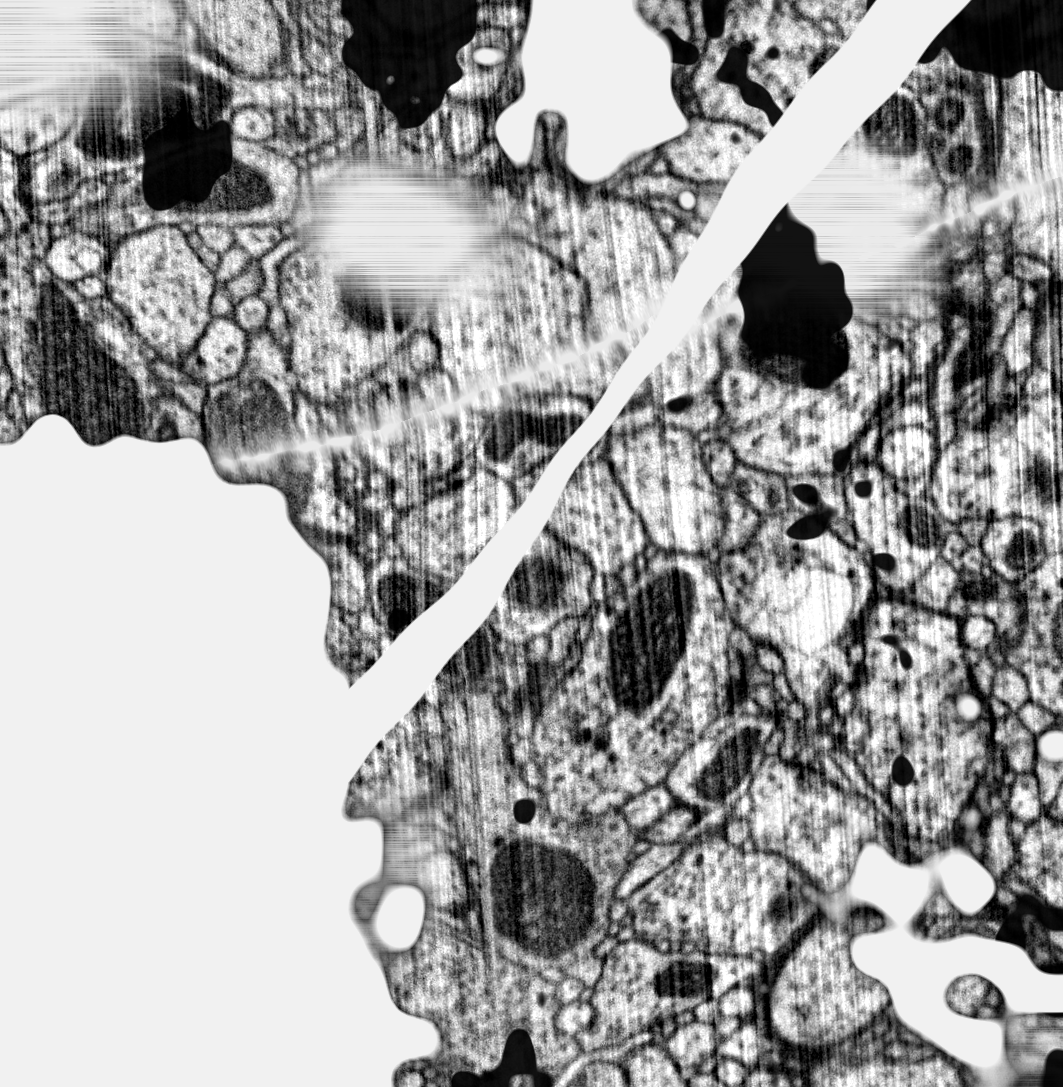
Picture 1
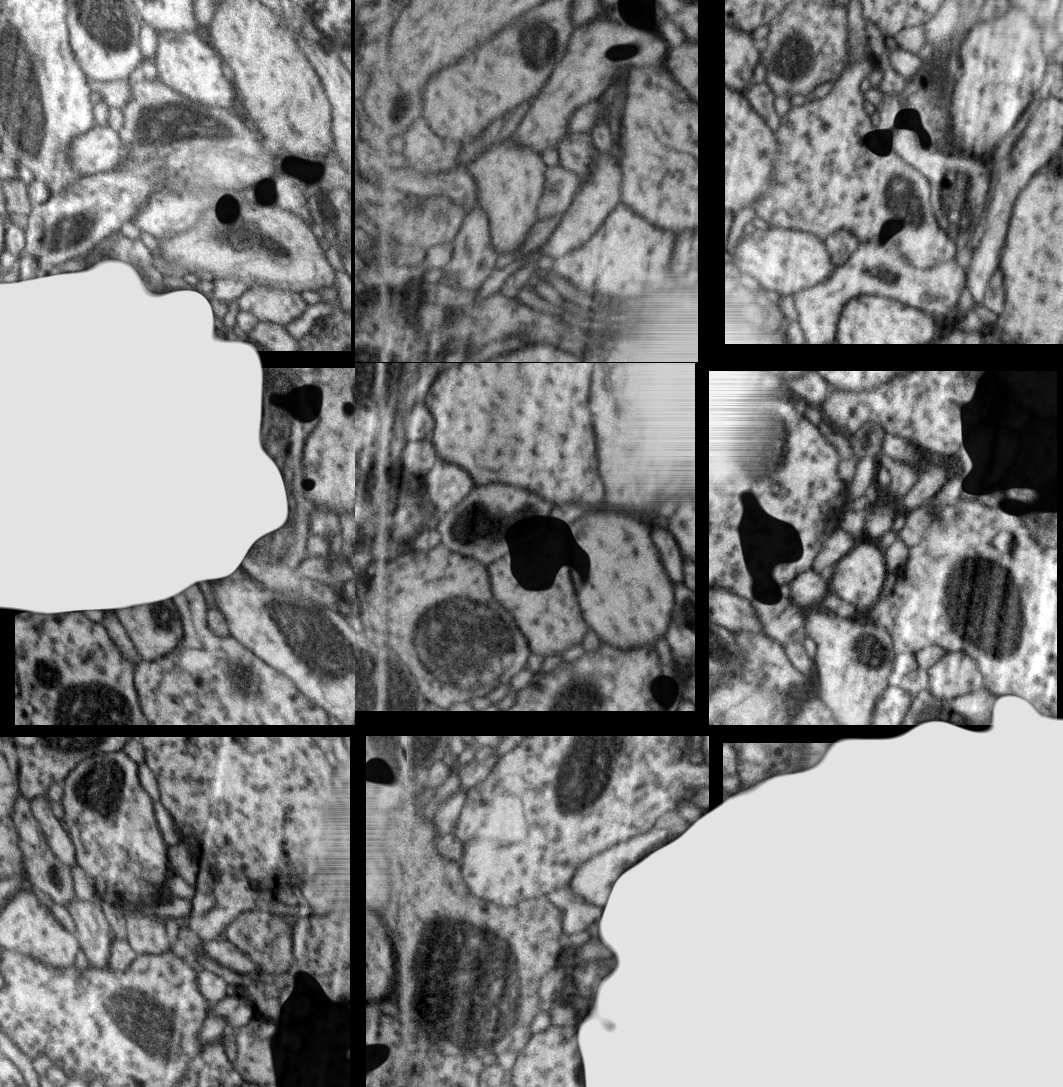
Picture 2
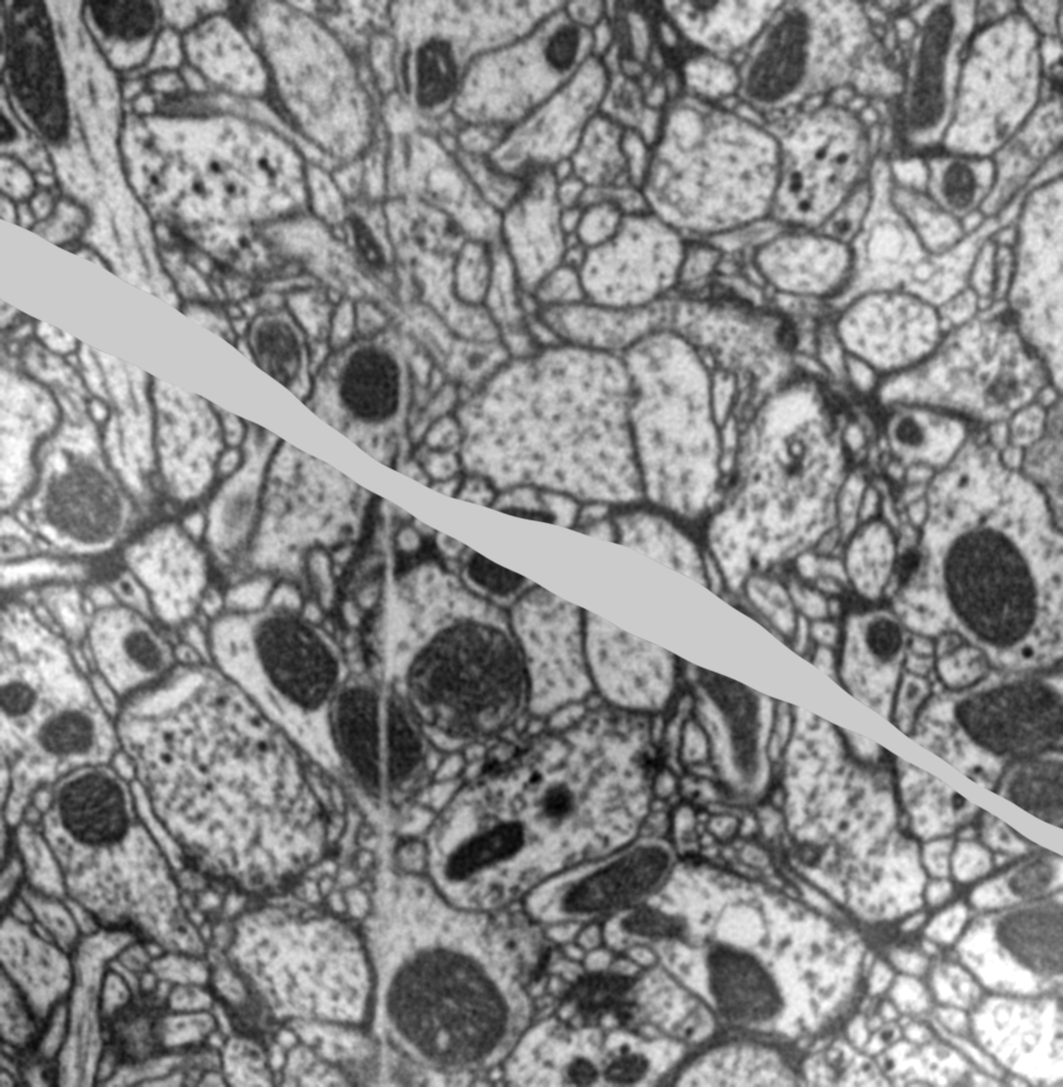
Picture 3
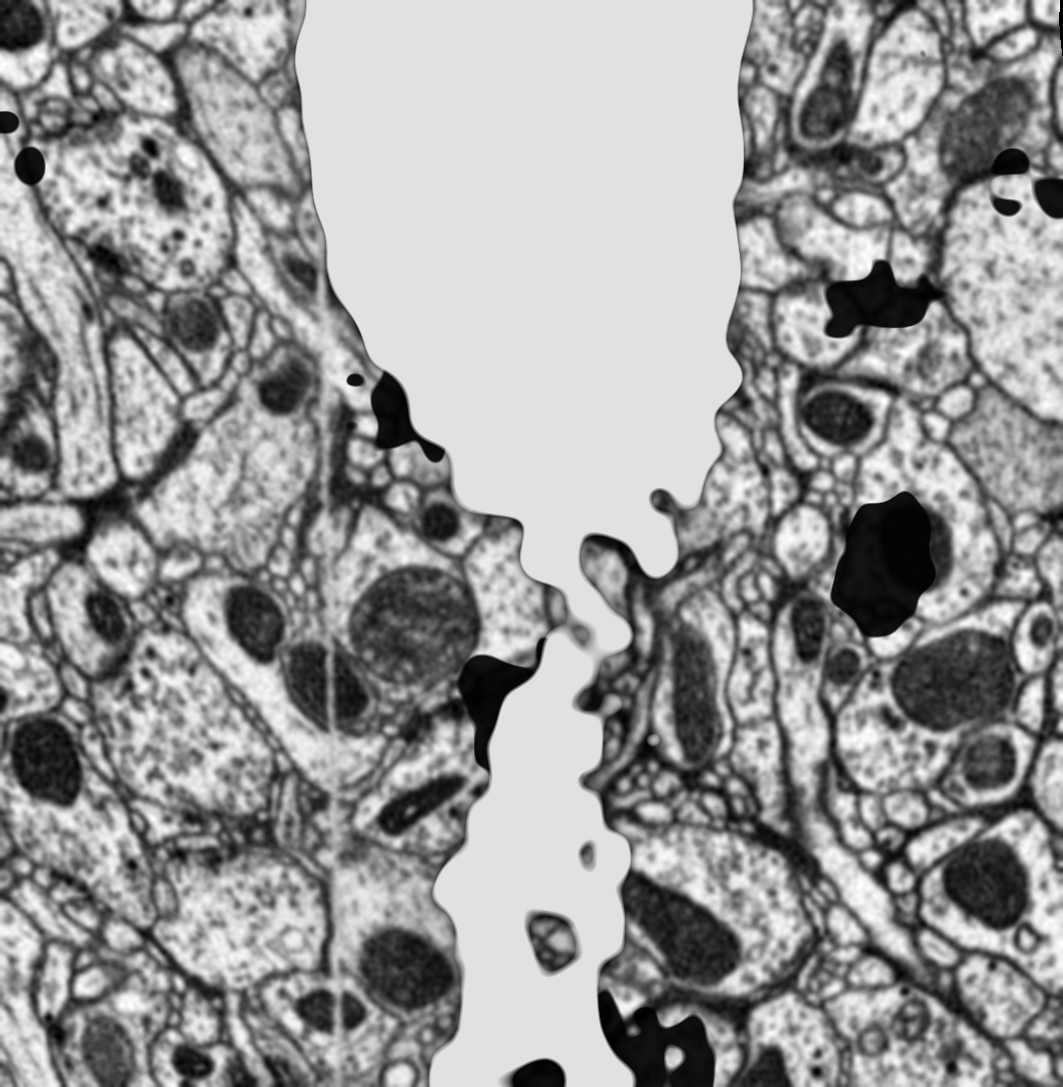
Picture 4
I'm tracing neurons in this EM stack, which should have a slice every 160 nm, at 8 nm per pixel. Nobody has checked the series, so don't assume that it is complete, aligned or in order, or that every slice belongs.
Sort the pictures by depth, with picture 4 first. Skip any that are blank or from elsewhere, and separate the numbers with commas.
4, 3, 2, 1

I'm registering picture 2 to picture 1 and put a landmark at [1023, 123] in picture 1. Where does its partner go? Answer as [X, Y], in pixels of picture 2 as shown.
[1029, 208]

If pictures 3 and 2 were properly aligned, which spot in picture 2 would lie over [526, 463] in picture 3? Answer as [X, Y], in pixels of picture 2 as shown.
[501, 469]

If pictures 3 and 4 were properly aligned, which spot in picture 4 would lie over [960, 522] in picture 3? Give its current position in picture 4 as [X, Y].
[882, 494]

